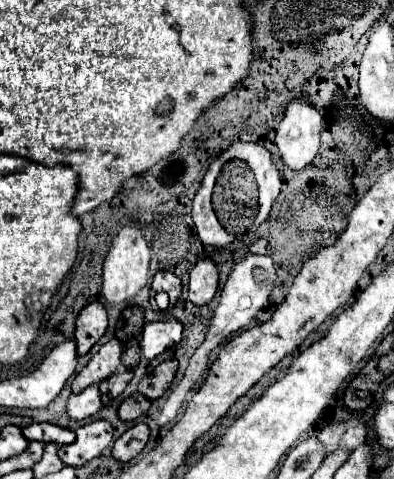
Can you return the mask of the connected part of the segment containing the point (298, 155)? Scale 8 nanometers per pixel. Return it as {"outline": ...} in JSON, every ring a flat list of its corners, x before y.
{"outline":[[309,96,289,100,275,138,283,162,293,170,309,166,319,150,319,134,323,128,323,114]]}

